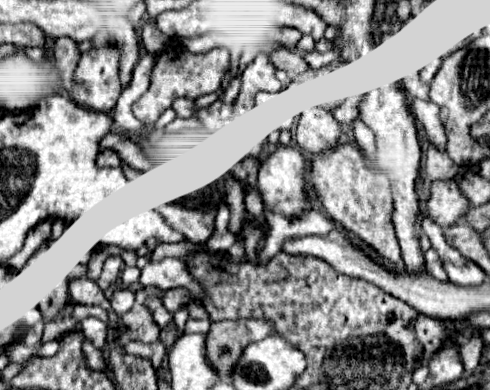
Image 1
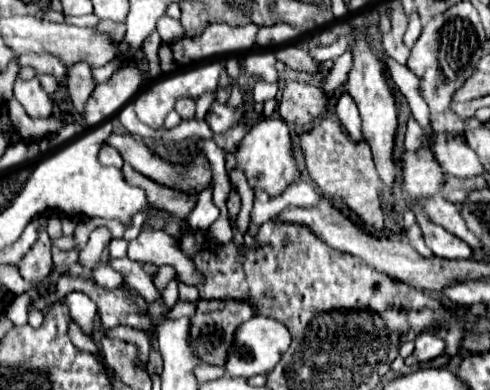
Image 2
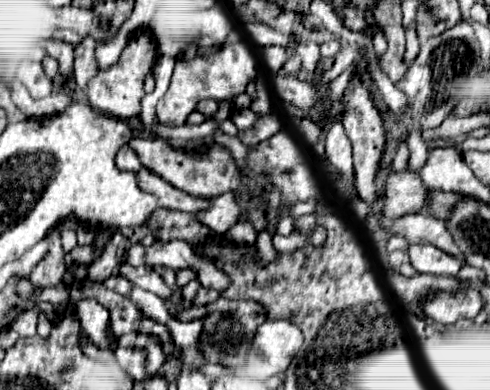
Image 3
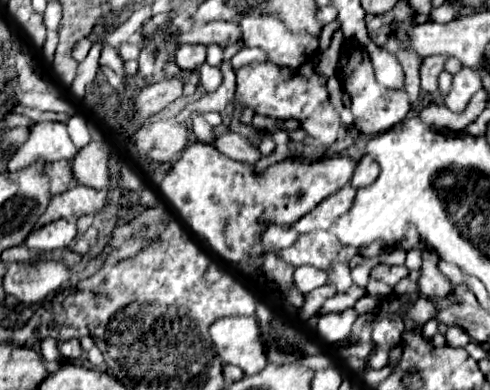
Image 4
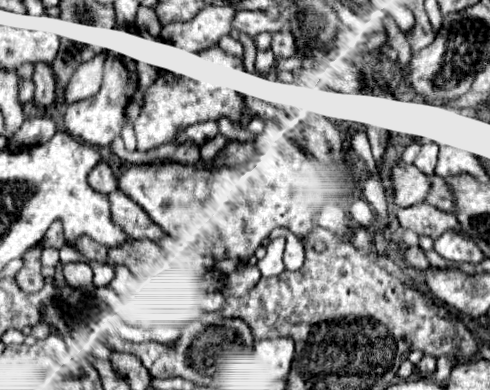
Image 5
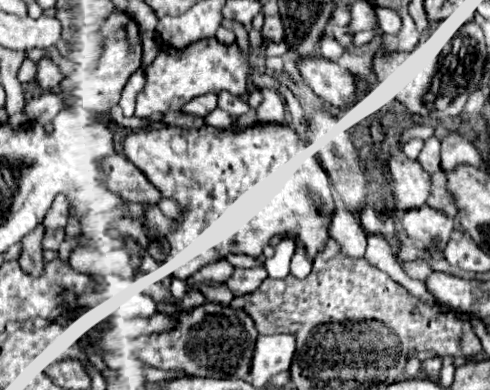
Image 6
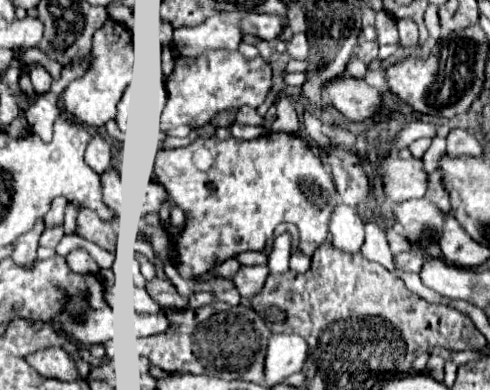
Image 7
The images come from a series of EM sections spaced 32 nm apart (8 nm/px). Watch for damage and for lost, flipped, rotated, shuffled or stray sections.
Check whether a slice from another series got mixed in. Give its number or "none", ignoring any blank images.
none

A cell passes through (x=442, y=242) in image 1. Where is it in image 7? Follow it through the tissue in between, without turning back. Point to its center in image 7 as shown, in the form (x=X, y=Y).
(x=456, y=246)

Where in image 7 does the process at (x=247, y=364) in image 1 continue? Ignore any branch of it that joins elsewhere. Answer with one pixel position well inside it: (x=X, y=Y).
(x=286, y=355)

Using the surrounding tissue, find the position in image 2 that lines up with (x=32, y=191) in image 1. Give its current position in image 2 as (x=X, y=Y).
(x=30, y=183)

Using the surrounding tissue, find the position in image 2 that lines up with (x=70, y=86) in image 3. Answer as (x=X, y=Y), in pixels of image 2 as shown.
(x=65, y=106)

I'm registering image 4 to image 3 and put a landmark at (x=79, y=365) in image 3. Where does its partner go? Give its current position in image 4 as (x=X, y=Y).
(x=401, y=380)

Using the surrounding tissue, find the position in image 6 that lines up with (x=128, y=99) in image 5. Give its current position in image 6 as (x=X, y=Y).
(x=130, y=71)

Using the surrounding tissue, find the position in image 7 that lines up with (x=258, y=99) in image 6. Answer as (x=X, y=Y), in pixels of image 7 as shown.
(x=276, y=111)

